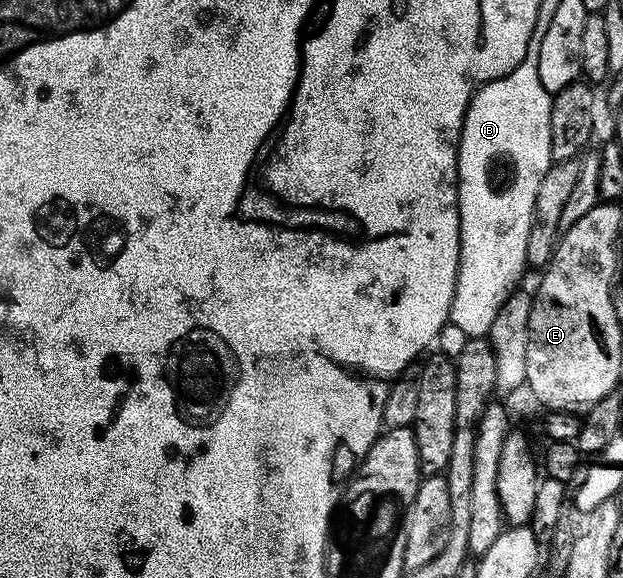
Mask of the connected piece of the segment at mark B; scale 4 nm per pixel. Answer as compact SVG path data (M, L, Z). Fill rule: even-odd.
M529 58L518 62L518 66L510 74L506 74L497 80L491 80L489 84L482 84L472 94L472 101L468 103L468 109L464 115L464 125L460 131L460 149L458 150L458 198L460 199L460 269L456 275L456 296L452 299L452 309L448 315L449 321L463 330L469 338L484 338L489 335L494 318L499 314L499 308L506 302L512 292L517 291L520 275L528 264L526 246L530 238L530 230L536 215L536 199L538 198L538 186L542 186L542 178L552 169L554 163L552 151L550 150L550 110L552 109L553 93L542 86L542 78L538 78L538 62ZM504 159L506 163L512 164L514 178L506 190L506 199L496 194L492 188L492 167L496 160Z

